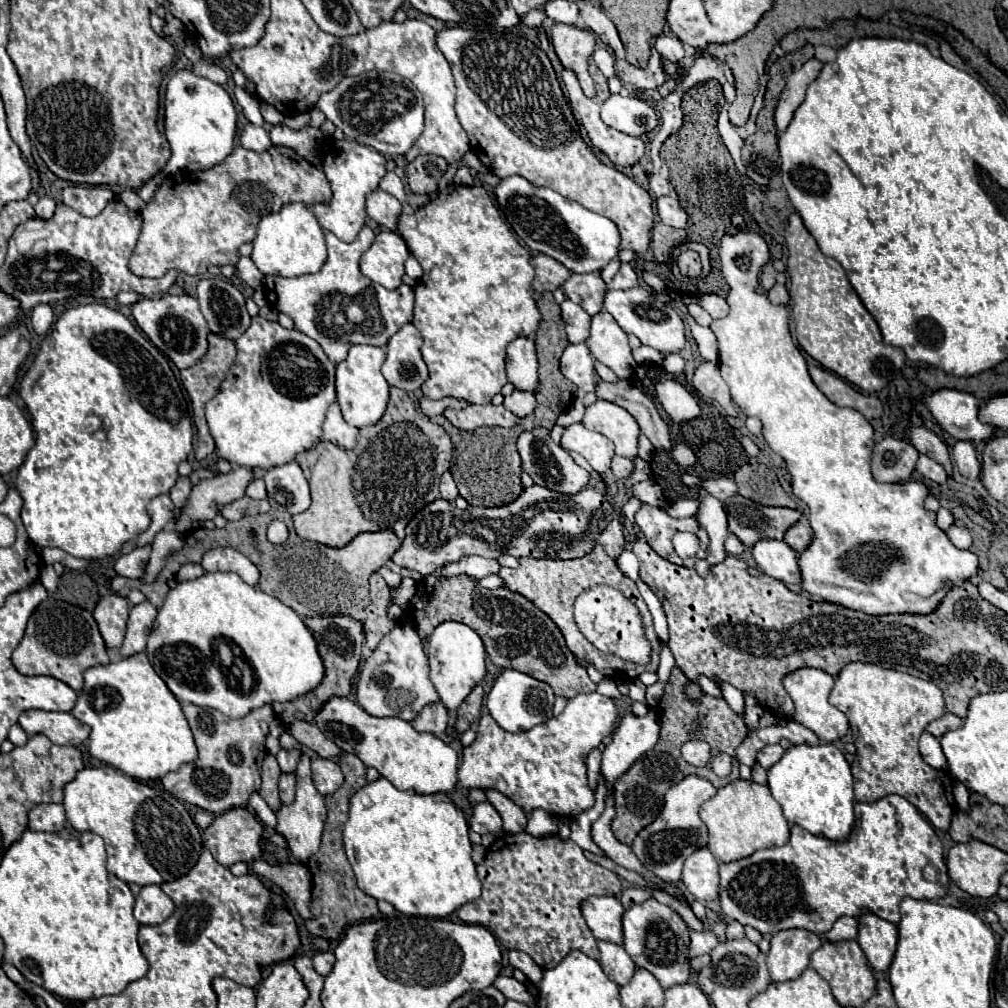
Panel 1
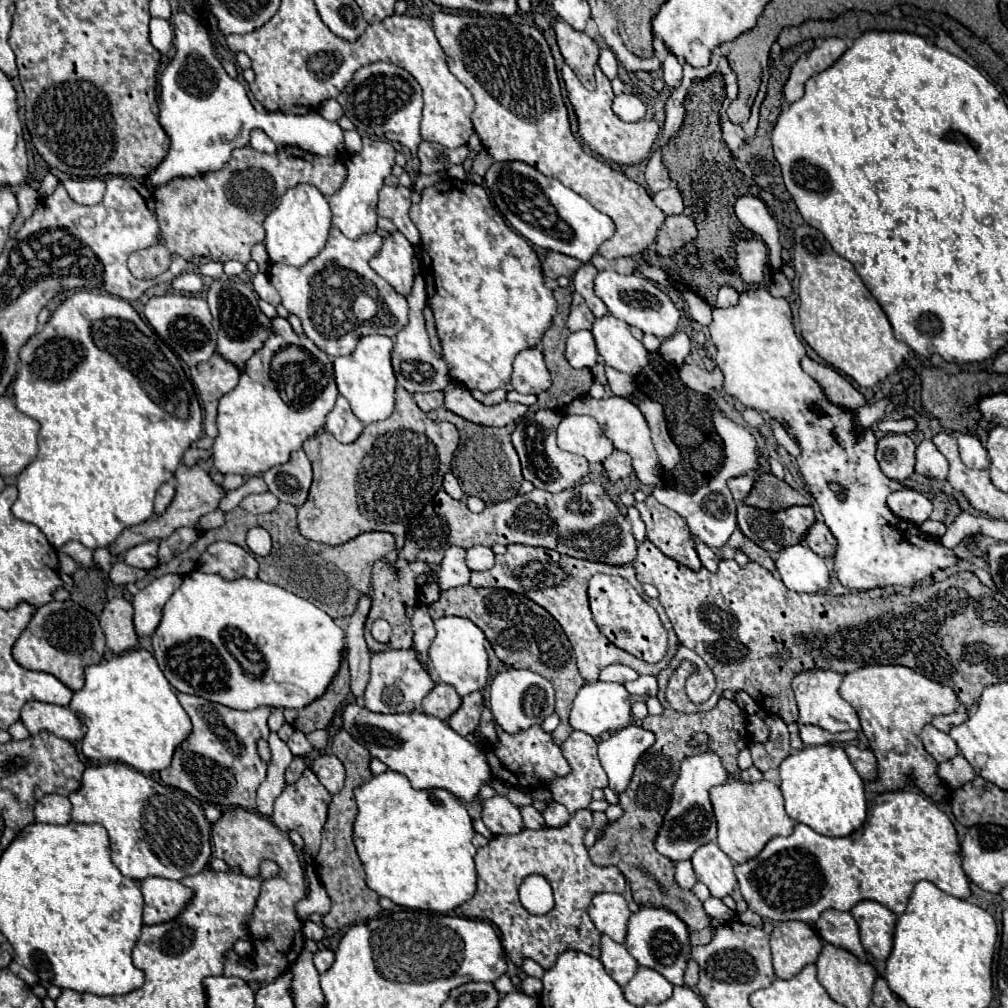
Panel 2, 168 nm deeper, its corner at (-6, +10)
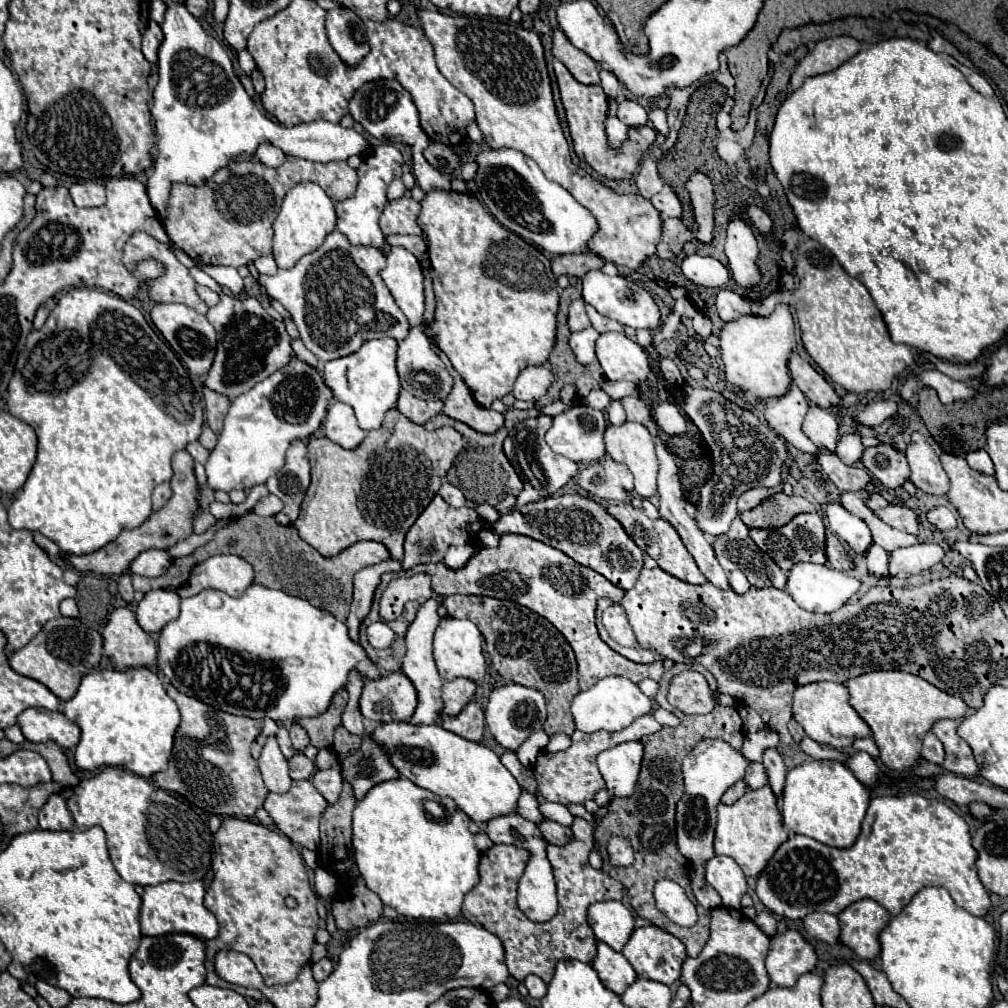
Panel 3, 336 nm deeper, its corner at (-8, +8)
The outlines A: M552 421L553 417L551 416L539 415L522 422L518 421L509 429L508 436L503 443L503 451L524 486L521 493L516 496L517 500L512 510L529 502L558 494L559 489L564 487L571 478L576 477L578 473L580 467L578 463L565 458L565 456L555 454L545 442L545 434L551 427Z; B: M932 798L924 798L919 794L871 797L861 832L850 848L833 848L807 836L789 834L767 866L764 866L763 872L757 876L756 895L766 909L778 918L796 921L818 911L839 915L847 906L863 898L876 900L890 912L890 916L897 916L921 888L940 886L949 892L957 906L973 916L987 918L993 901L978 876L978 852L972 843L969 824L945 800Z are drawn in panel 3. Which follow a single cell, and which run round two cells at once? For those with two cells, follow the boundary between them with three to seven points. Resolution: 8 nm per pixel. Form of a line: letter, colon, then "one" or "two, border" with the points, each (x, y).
A: one
B: one

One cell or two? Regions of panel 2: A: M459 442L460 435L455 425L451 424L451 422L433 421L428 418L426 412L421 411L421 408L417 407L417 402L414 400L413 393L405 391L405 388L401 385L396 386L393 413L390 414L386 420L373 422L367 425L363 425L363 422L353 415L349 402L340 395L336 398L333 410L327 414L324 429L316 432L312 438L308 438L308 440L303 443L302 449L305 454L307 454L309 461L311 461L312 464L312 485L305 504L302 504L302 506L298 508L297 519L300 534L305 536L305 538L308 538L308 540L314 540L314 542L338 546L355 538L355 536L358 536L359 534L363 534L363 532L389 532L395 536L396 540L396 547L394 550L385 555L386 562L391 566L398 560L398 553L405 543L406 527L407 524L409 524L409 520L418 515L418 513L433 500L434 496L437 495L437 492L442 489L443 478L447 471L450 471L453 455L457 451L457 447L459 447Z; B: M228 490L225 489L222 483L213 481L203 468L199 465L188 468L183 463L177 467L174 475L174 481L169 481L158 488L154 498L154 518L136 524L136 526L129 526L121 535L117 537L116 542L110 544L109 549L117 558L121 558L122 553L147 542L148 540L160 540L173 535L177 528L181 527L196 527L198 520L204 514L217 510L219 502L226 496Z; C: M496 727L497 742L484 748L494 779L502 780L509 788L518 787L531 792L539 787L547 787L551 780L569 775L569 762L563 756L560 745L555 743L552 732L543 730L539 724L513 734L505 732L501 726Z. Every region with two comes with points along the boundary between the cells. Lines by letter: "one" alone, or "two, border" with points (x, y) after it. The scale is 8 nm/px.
A: two, border (365, 425), (358, 436), (350, 443), (342, 443), (332, 433), (323, 430)
B: two, border (175, 480), (174, 496), (164, 511), (155, 516)
C: one

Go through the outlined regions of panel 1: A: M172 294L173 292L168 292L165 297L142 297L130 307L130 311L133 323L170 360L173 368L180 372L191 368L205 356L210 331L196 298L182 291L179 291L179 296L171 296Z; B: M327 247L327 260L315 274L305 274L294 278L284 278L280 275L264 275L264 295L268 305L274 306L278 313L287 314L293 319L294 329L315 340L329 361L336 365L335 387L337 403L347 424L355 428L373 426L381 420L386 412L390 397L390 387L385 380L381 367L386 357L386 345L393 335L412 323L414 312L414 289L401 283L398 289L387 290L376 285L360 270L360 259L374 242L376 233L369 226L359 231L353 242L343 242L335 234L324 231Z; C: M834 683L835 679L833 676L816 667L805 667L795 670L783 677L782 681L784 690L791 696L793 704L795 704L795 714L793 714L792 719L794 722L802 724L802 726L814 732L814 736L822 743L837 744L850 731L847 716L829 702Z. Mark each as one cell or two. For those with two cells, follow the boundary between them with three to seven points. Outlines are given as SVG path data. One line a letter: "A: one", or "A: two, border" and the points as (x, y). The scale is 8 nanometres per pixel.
A: one
B: two, border (384, 348), (369, 344), (353, 344), (347, 350), (346, 358), (335, 364)
C: one

